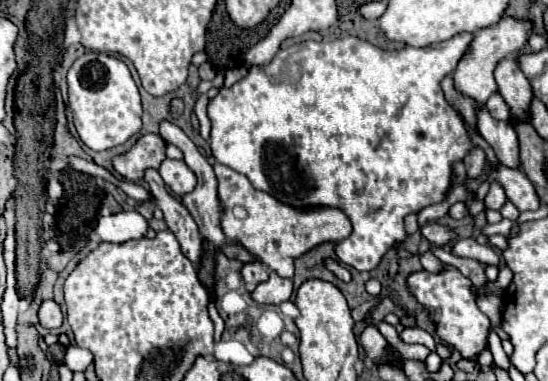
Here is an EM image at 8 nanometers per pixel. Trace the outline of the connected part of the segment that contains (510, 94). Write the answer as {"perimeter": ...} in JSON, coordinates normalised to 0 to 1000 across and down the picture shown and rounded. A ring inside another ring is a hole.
{"perimeter":[[[938,147],[916,152],[901,178],[909,241],[934,283],[934,320],[960,315],[960,283],[971,262],[971,231],[960,199],[949,189]]]}

